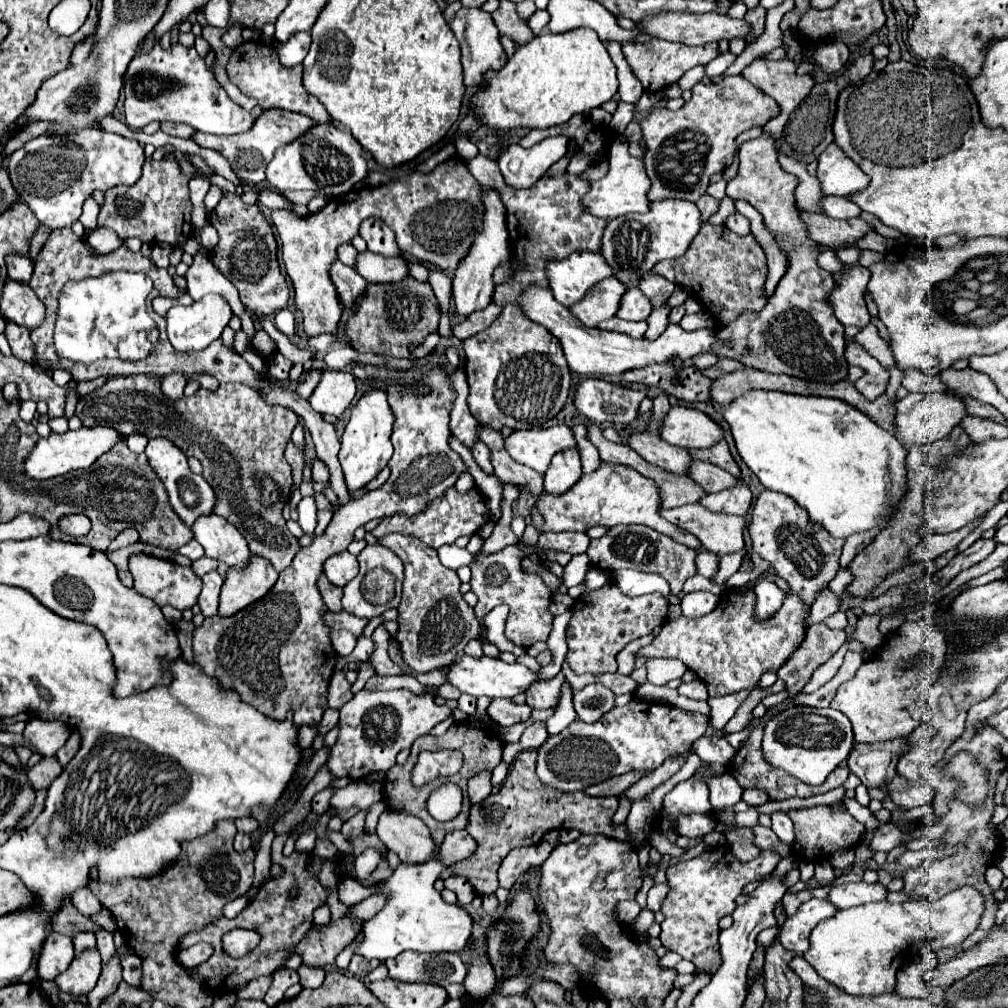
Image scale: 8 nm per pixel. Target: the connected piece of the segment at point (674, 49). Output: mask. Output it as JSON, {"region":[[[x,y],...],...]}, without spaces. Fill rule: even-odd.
{"region":[[[653,38],[648,43],[628,42],[622,45],[622,52],[633,71],[633,75],[641,81],[643,89],[653,93],[653,91],[661,91],[671,83],[677,83],[683,75],[683,71],[689,71],[697,65],[707,65],[711,59],[715,59],[717,55],[721,55],[718,42],[707,43],[707,45],[699,45],[690,47],[682,43],[669,42],[657,38]]]}

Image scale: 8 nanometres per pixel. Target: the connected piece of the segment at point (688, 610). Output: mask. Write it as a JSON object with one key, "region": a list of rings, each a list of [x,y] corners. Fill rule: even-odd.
{"region":[[[695,591],[695,593],[687,593],[681,599],[681,609],[685,617],[703,617],[711,613],[711,609],[715,609],[717,603],[719,603],[717,595],[709,591]]]}

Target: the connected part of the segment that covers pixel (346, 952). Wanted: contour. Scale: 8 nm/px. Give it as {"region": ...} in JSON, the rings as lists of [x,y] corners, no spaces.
{"region":[[[359,932],[357,937],[337,956],[335,960],[336,968],[340,971],[344,971],[348,968],[350,960],[353,956],[355,947],[363,940],[363,933]]]}

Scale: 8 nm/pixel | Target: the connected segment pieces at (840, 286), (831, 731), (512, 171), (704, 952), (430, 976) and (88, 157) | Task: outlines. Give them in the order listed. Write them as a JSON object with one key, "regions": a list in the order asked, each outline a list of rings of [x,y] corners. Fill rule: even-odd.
{"regions":[[[[855,265],[841,273],[835,281],[835,291],[829,295],[829,303],[833,307],[835,317],[843,325],[857,325],[865,327],[869,323],[869,311],[865,305],[865,287],[869,281],[869,273],[865,267]]],[[[791,707],[765,725],[763,757],[773,767],[785,769],[807,785],[821,785],[827,775],[847,759],[849,747],[853,747],[851,723],[843,713],[831,707]]],[[[563,135],[543,139],[539,145],[533,145],[531,149],[523,149],[521,145],[509,145],[499,159],[499,169],[509,187],[529,189],[565,153],[567,137]]],[[[725,845],[711,847],[703,851],[701,855],[681,861],[677,865],[667,867],[667,879],[671,885],[671,891],[667,893],[667,899],[661,905],[661,913],[665,915],[665,921],[661,923],[661,943],[669,951],[679,953],[683,959],[695,963],[695,975],[697,973],[715,973],[721,965],[721,953],[719,953],[719,919],[723,915],[731,915],[735,909],[735,899],[741,895],[743,887],[751,881],[759,881],[761,877],[769,875],[781,857],[773,853],[771,849],[759,853],[751,861],[739,861],[731,849]]],[[[403,951],[395,959],[385,961],[389,977],[397,981],[421,981],[445,987],[449,983],[463,983],[467,967],[459,953],[415,953]]],[[[83,129],[71,135],[41,135],[11,155],[7,165],[13,187],[19,197],[29,205],[35,217],[55,227],[71,227],[73,221],[79,219],[83,201],[89,199],[87,191],[107,191],[117,185],[133,185],[141,177],[141,167],[145,163],[143,147],[137,141],[129,141],[125,137]]]]}

